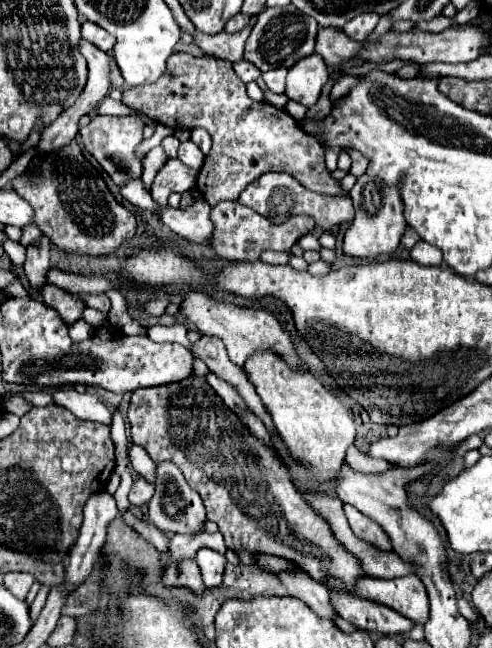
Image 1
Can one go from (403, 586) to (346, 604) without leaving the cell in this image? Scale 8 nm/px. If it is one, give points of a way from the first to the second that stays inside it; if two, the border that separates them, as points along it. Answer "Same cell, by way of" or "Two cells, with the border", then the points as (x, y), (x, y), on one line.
Two cells, with the border (353, 594), (354, 597), (363, 597), (364, 599), (370, 599), (370, 601), (386, 605), (386, 607), (391, 607), (396, 613), (403, 616)

